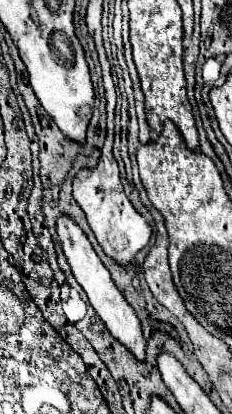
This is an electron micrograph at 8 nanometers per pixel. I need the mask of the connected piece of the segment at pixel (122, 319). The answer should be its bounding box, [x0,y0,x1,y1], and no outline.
[57,216,145,360]

